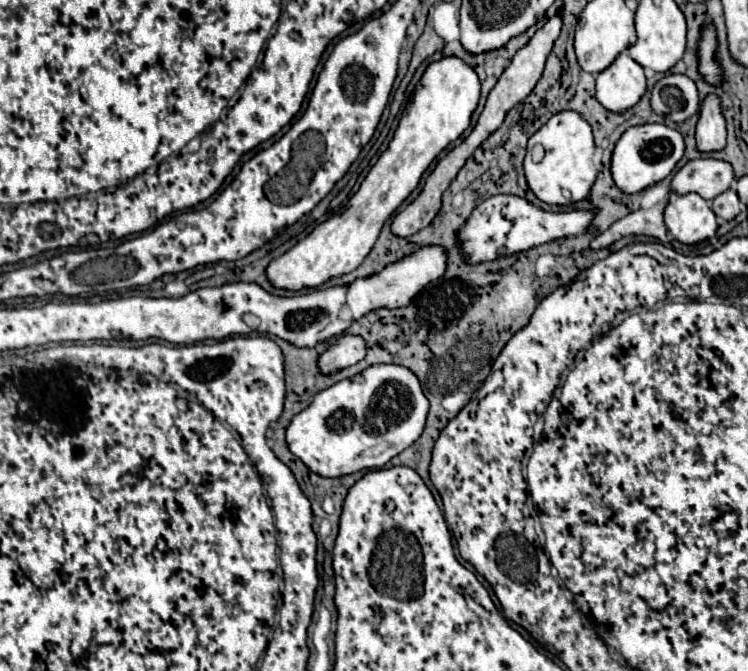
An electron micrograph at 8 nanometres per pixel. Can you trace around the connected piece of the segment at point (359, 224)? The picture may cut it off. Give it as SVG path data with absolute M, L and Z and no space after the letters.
M450 56L432 62L418 82L412 104L400 118L394 138L360 184L360 190L348 200L344 212L334 214L330 220L316 226L286 254L272 260L266 270L270 282L284 290L302 290L316 288L330 278L356 270L372 250L384 222L420 184L420 178L428 166L470 126L478 98L478 76L460 58Z

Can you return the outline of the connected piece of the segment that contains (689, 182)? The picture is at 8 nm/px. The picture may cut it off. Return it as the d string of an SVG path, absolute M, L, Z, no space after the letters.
M698 158L686 162L672 178L670 188L676 194L696 192L704 200L714 200L714 196L726 192L732 184L732 168L722 160Z

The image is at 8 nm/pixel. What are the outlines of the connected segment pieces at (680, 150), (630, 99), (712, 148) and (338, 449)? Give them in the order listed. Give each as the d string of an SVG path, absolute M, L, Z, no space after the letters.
M642 124L628 128L614 146L612 152L612 180L624 194L636 194L660 180L664 180L678 160L684 156L684 138L678 130L664 124Z
M622 52L604 72L596 76L596 100L610 112L624 112L638 104L646 92L644 68Z
M708 96L700 108L696 126L696 148L700 152L718 152L726 146L726 122L722 120L718 96Z
M370 366L362 374L318 392L312 404L292 418L286 428L286 444L308 470L324 478L376 470L420 438L428 406L418 378L408 368Z

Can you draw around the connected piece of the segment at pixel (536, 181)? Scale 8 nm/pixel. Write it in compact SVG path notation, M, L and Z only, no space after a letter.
M560 112L552 116L530 140L528 152L524 160L528 188L540 202L550 206L570 206L588 196L594 180L594 138L590 132L590 124L582 120L576 112Z

